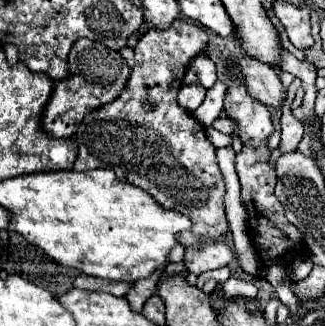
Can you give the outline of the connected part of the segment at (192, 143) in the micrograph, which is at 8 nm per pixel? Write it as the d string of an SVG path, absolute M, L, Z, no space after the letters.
M174 19L174 23L166 31L158 29L146 31L134 45L136 63L132 67L124 91L112 103L106 103L98 111L86 115L86 119L82 119L78 131L74 133L74 139L78 143L78 157L74 161L74 171L108 167L118 175L120 181L136 185L146 193L150 193L164 209L186 215L192 221L192 229L188 231L188 235L186 231L178 235L178 241L184 247L196 245L198 239L202 237L216 239L228 231L228 221L224 215L224 179L218 169L216 149L208 141L204 127L176 101L186 67L190 65L194 55L204 51L206 43L208 43L206 31L184 19Z

